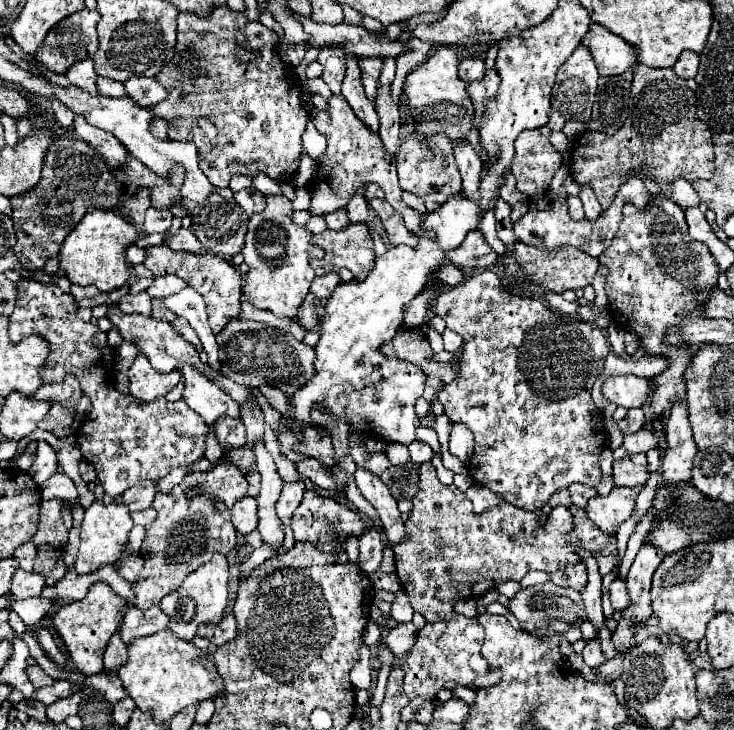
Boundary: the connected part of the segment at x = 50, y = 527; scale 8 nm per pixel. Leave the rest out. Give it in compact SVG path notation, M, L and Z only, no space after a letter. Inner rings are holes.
M47 499L41 503L41 519L39 519L39 529L33 537L33 541L37 545L49 543L53 547L57 547L59 551L67 545L67 527L63 525L61 519L61 509L63 509L65 501L61 499Z

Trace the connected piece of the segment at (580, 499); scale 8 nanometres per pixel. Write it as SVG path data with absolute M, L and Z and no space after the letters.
M573 483L569 487L569 497L571 497L571 503L575 507L585 507L589 499L597 497L597 489L595 487L589 487L589 485L581 485L581 483Z

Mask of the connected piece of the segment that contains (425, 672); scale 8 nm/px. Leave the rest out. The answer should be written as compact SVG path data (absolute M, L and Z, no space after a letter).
M453 615L449 621L435 621L427 623L419 633L417 641L411 647L407 661L399 663L399 659L383 645L379 651L377 661L379 663L397 663L405 667L405 693L407 697L415 699L421 697L425 701L435 701L439 689L445 685L471 685L473 679L485 675L489 671L483 655L481 655L481 643L483 643L483 631L477 619L467 619L463 615Z

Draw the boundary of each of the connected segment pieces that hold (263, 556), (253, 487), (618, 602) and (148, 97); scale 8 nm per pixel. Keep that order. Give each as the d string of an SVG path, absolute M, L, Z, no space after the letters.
M261 545L261 547L255 549L255 551L249 555L249 559L241 565L241 571L255 569L255 567L259 567L261 563L265 563L269 557L275 557L275 555L277 555L277 551L269 551L265 545Z
M257 467L249 469L249 471L245 473L245 477L247 477L247 481L249 481L249 491L247 491L247 495L249 495L249 497L257 497L257 495L259 495L259 485L261 485L261 473L259 473L259 469L257 469Z
M615 579L615 581L611 583L609 593L611 593L611 605L613 605L617 611L621 611L621 609L625 607L625 603L629 601L629 593L625 591L625 581Z
M135 75L127 79L123 85L125 85L127 97L133 99L133 103L139 107L151 107L161 99L165 99L165 89L155 79Z

